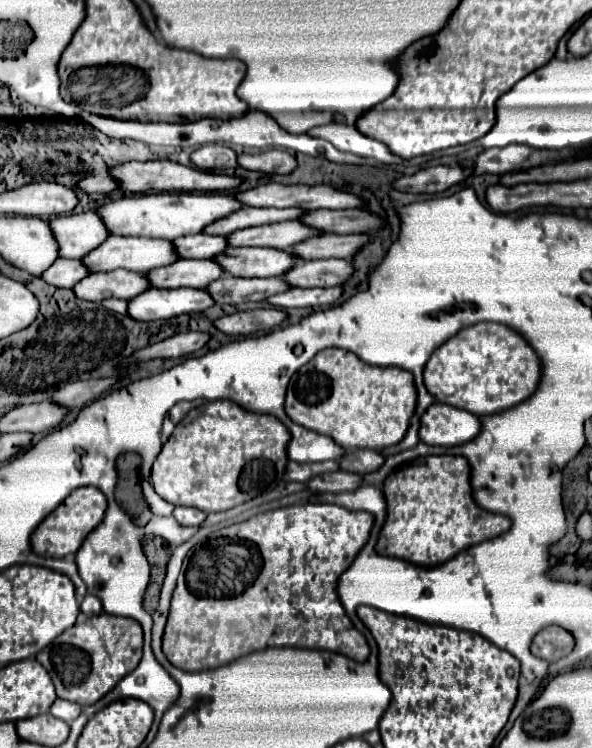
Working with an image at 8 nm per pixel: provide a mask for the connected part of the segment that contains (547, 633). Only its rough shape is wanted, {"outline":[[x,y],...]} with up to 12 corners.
{"outline":[[561,626],[543,628],[531,652],[557,662],[575,648]]}

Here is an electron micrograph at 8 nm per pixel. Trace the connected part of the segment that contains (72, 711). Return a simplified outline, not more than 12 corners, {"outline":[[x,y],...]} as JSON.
{"outline":[[57,698],[51,714],[71,724],[81,712],[81,704]]}

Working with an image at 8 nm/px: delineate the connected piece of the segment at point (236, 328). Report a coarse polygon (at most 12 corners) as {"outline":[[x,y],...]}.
{"outline":[[281,308],[227,314],[215,326],[229,336],[249,336],[281,326]]}

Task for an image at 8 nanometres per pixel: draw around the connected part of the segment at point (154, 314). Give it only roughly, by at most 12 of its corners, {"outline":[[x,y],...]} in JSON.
{"outline":[[151,288],[129,302],[135,320],[203,312],[207,290]]}

